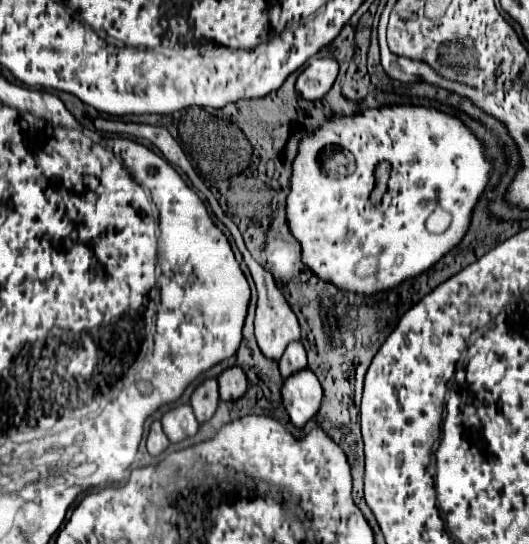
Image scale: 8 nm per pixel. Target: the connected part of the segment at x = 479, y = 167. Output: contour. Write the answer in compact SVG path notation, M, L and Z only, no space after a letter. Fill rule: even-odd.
M386 105L352 115L332 113L326 123L302 137L298 145L286 195L286 221L292 237L302 245L302 263L308 271L344 293L374 297L426 273L462 243L472 225L474 207L488 189L490 173L492 159L484 155L484 143L456 115L418 105ZM382 161L390 165L390 181L384 197L374 205L370 199L374 169ZM436 207L442 207L452 215L450 227L440 235L426 229L426 219ZM366 255L378 255L380 261L380 271L374 281L354 275L354 265Z

